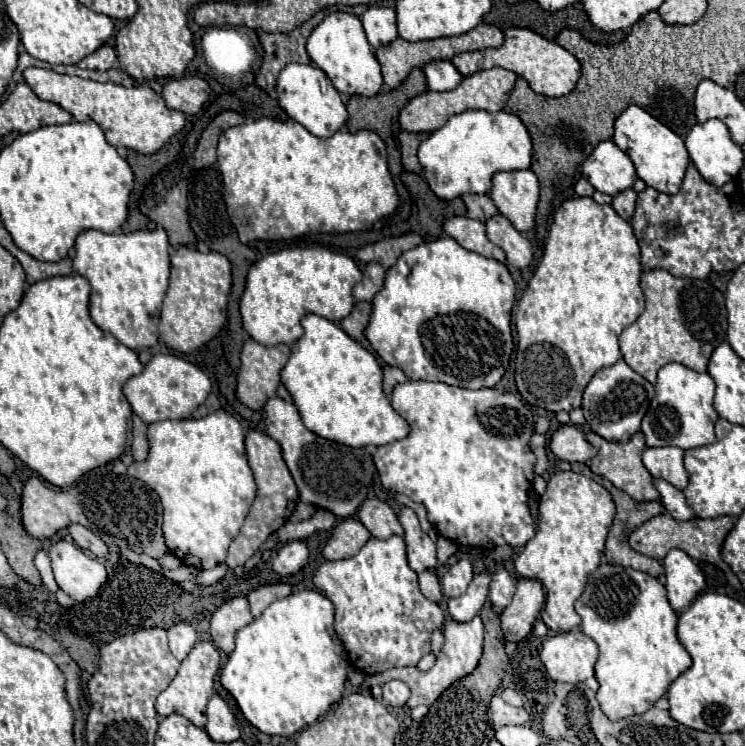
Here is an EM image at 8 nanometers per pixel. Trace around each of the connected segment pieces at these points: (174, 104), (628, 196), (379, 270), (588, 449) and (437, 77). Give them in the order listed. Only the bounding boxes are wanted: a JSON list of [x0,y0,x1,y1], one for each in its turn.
[[163,76,209,114],[613,190,637,220],[353,264,385,300],[549,426,597,462],[423,60,463,92]]

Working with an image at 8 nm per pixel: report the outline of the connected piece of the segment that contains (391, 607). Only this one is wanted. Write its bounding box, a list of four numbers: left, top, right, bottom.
[313,536,445,676]

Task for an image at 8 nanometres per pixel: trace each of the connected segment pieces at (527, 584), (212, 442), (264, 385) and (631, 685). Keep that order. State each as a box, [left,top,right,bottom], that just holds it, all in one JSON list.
[[501,578,545,642],[129,410,255,570],[237,340,291,410],[575,564,691,720]]

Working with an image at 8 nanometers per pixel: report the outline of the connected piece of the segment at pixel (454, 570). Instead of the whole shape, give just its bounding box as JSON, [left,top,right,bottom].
[441,560,473,598]

